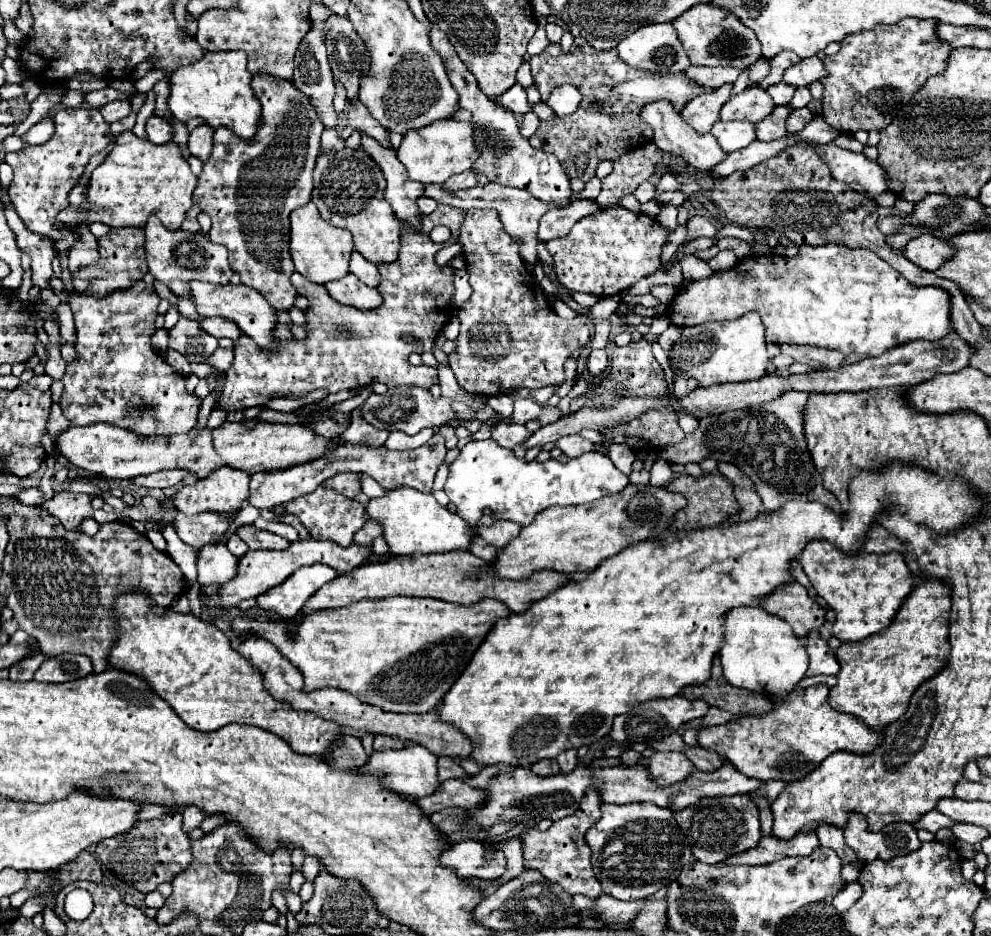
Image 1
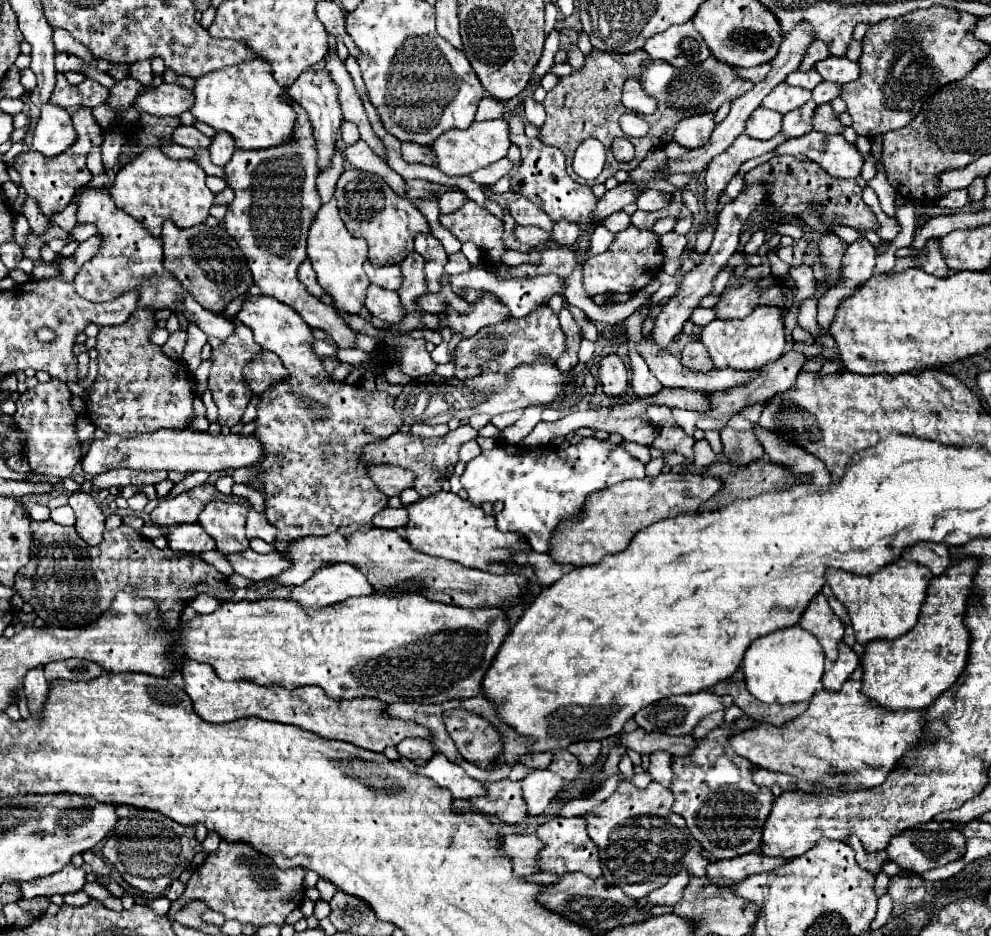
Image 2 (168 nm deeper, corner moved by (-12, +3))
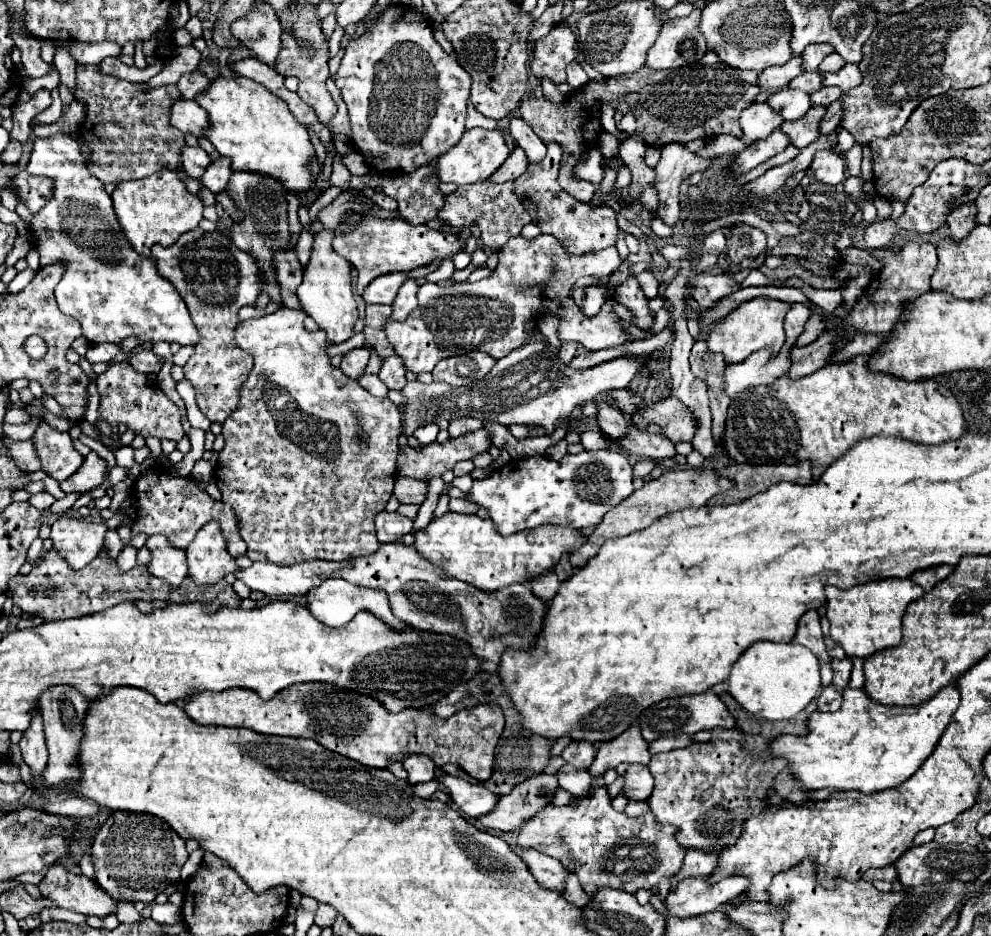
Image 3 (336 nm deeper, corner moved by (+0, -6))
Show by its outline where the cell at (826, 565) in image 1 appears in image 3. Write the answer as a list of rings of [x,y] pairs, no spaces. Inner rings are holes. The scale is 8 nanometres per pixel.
[[[885,578],[867,584],[853,586],[851,590],[839,590],[827,586],[827,620],[831,624],[831,638],[845,650],[847,658],[867,658],[879,650],[895,648],[901,642],[901,618],[905,608],[919,600],[925,590],[911,578]]]

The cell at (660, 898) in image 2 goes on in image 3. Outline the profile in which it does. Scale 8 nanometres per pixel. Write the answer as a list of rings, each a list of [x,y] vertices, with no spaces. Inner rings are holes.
[[[687,850],[683,868],[679,870],[679,874],[675,874],[675,878],[671,878],[671,888],[675,888],[675,884],[679,880],[691,878],[691,876],[709,876],[713,872],[717,864],[717,854],[715,852],[703,852],[703,850]]]

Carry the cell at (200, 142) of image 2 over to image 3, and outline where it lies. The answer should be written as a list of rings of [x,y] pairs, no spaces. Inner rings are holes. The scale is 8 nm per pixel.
[[[187,146],[187,148],[183,148],[181,158],[183,158],[183,170],[187,172],[187,176],[197,178],[197,180],[201,180],[205,168],[211,164],[211,158],[203,148]]]

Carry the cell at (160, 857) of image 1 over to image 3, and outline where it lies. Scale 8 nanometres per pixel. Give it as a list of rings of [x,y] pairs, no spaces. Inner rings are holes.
[[[115,810],[109,814],[93,840],[91,854],[95,880],[105,892],[111,892],[117,900],[143,900],[147,904],[179,880],[187,856],[185,840],[167,822],[151,814],[135,814],[125,810]]]

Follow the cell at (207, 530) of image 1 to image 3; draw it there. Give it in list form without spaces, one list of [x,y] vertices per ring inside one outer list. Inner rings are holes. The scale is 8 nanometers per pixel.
[[[151,536],[145,542],[147,550],[151,552],[149,572],[157,578],[167,580],[173,588],[179,588],[181,582],[187,578],[187,558],[185,552],[171,548],[165,536]]]

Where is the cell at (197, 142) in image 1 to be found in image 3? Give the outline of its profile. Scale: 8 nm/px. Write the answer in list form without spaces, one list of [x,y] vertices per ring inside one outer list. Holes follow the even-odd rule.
[[[219,158],[215,162],[211,162],[211,168],[207,168],[207,172],[203,174],[201,182],[207,190],[211,190],[215,196],[227,190],[227,182],[231,176],[231,164],[227,158]]]

